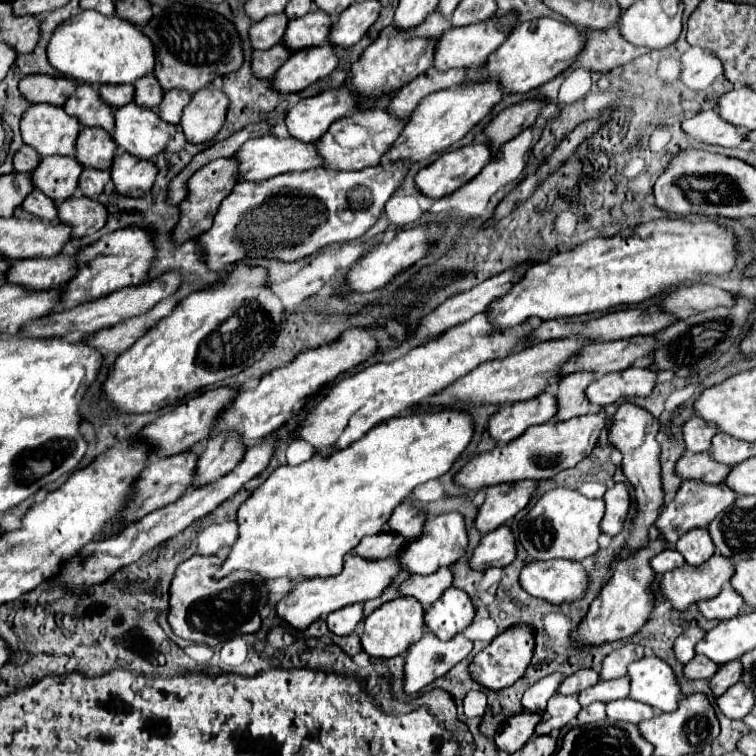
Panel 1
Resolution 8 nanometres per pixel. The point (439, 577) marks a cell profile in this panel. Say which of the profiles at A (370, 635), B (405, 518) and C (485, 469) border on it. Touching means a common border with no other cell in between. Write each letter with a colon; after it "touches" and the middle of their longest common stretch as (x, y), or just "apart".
A: touches (412, 598)
B: apart
C: apart

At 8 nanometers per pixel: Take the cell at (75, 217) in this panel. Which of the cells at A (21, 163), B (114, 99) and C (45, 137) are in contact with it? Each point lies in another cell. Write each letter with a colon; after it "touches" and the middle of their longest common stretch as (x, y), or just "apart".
A: apart
B: apart
C: apart

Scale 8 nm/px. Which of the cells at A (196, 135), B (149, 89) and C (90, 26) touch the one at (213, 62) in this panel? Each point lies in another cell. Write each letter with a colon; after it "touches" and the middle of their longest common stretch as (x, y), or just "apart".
A: touches (199, 90)
B: touches (158, 82)
C: touches (152, 46)

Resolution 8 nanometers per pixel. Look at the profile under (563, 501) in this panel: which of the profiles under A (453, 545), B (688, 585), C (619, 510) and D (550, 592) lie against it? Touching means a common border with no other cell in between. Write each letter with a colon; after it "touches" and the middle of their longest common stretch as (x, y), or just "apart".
A: apart
B: apart
C: touches (603, 515)
D: touches (555, 558)

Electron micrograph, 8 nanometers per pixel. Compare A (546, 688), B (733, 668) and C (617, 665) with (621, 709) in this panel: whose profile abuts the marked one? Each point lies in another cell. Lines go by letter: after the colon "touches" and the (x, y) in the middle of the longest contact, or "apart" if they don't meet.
A: apart
B: apart
C: apart

